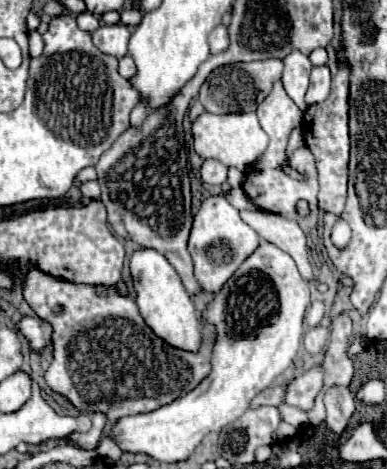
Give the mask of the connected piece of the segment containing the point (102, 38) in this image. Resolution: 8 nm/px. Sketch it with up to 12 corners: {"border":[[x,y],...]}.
{"border":[[124,24],[100,26],[94,46],[110,56],[128,52],[130,30]]}

